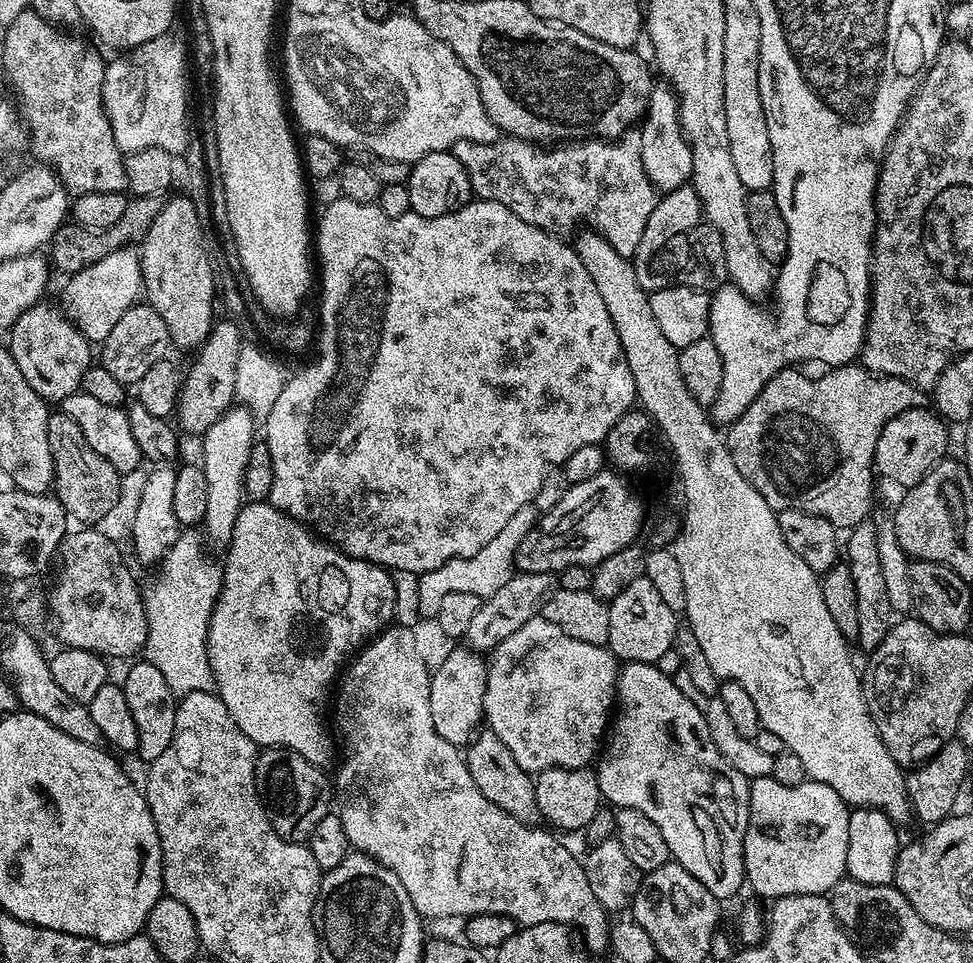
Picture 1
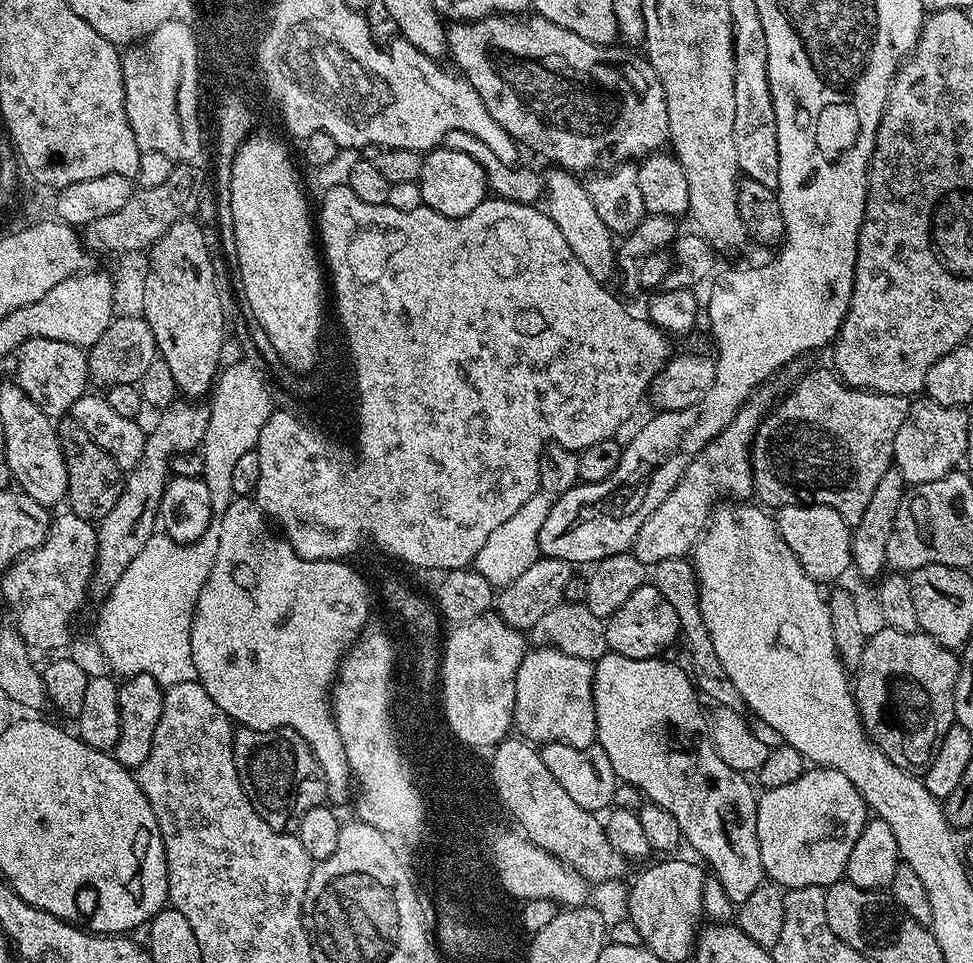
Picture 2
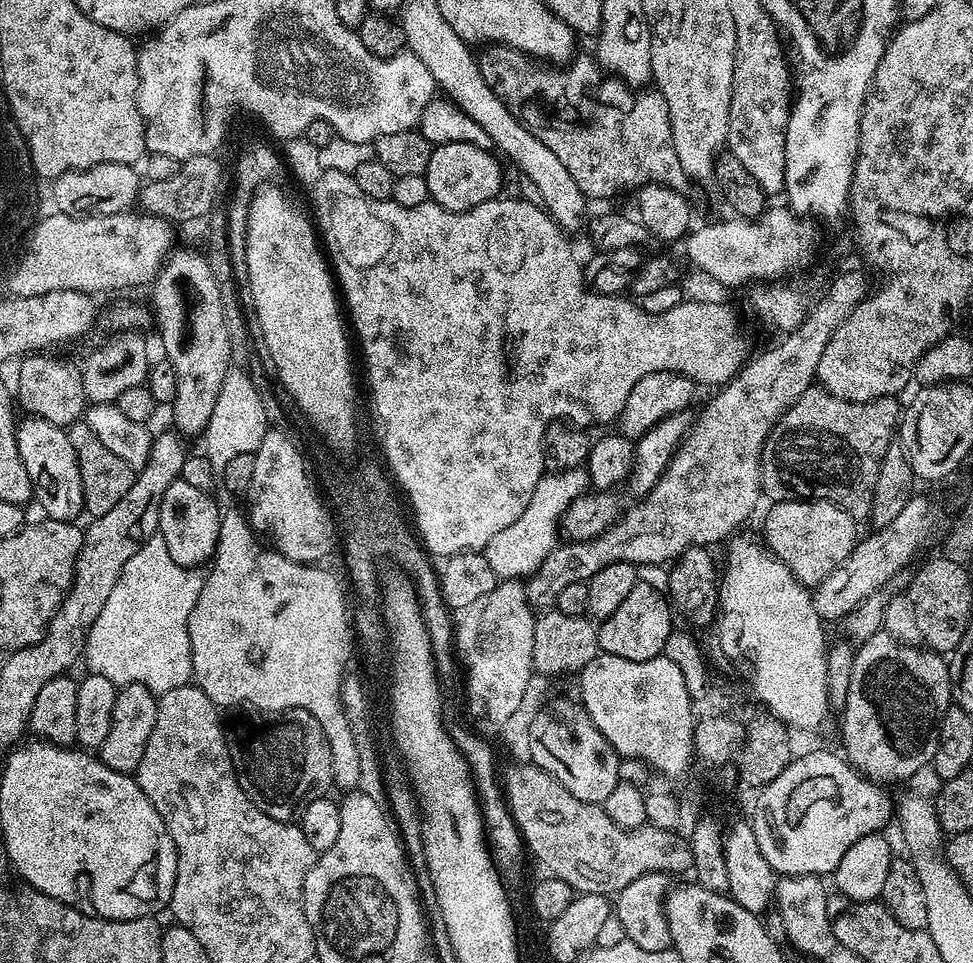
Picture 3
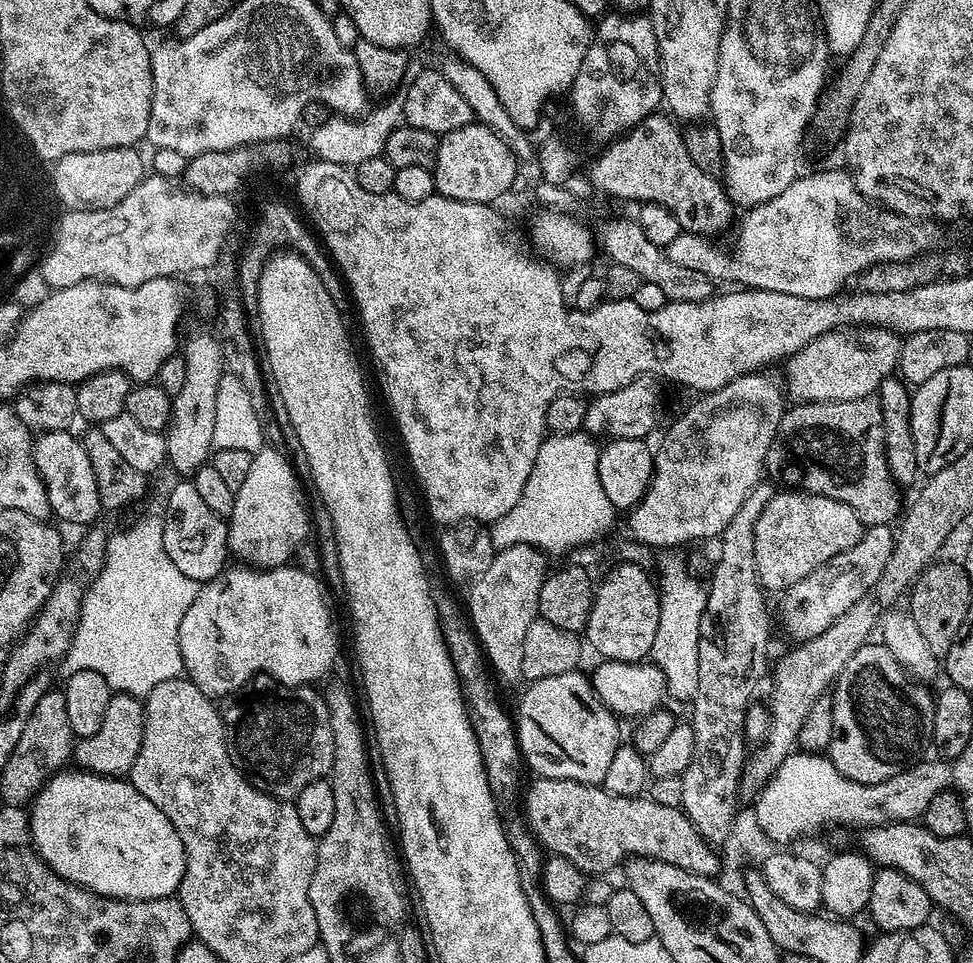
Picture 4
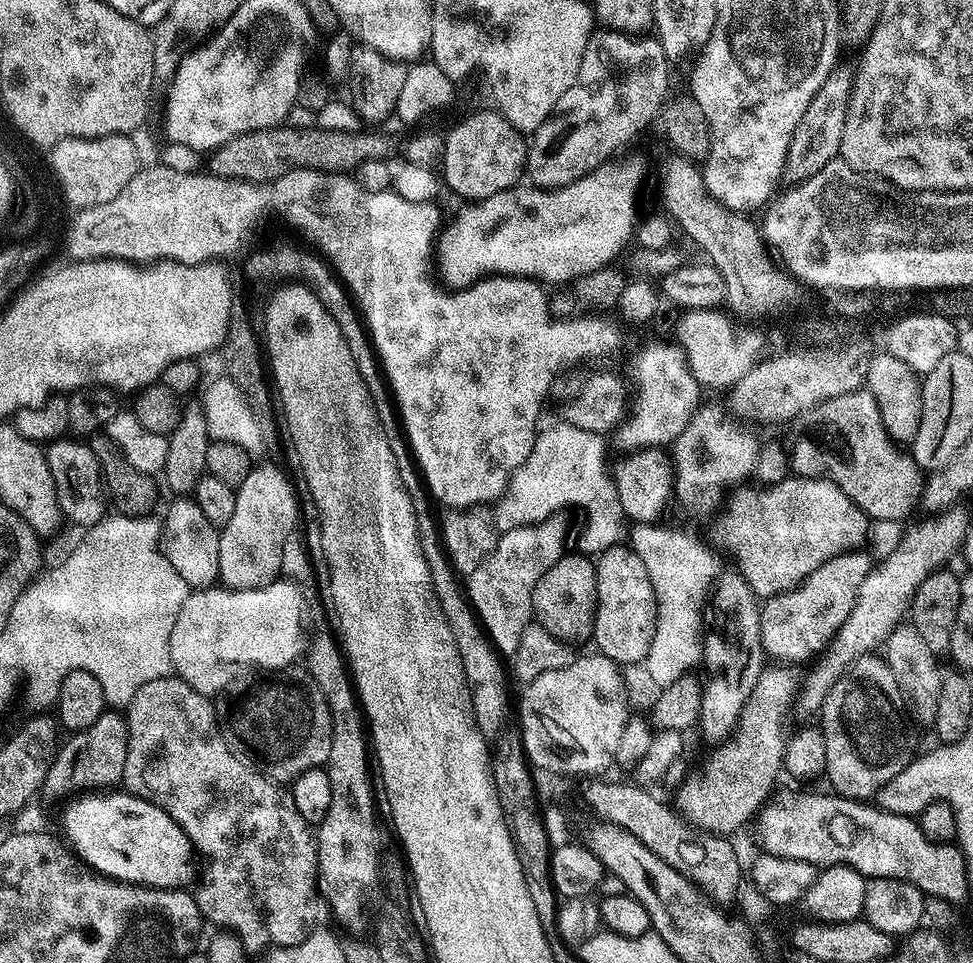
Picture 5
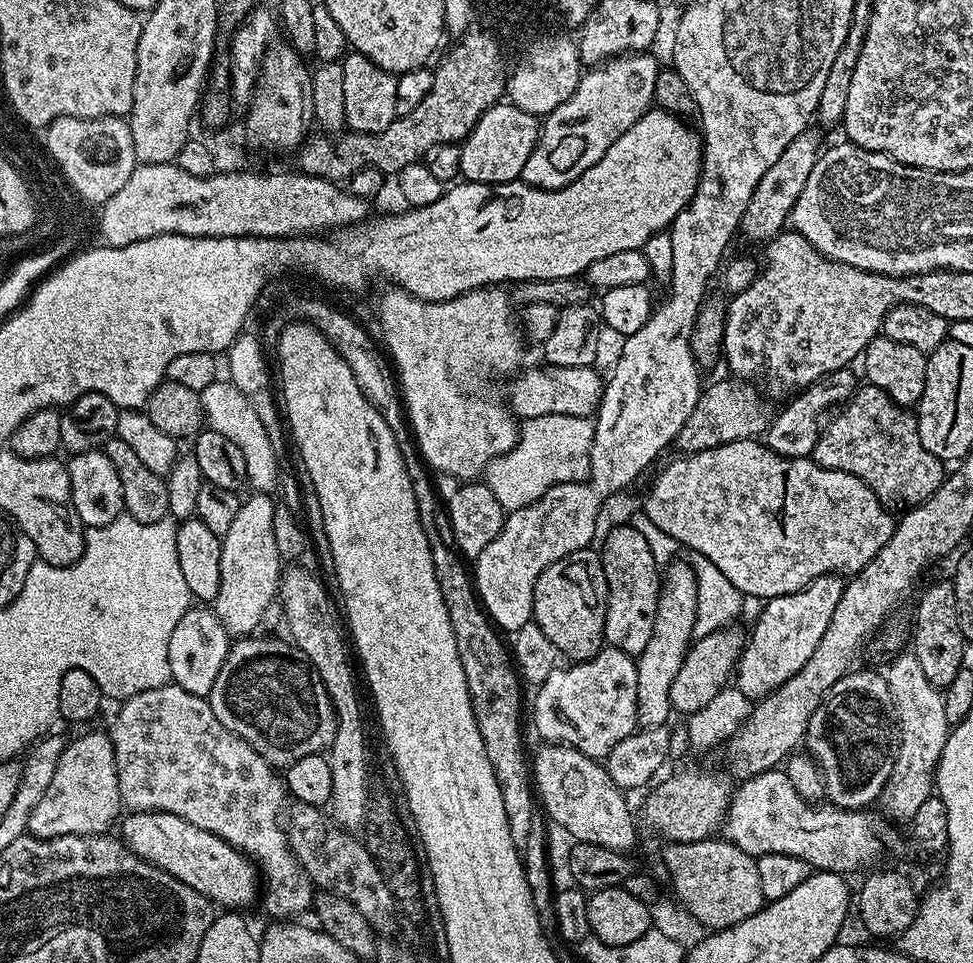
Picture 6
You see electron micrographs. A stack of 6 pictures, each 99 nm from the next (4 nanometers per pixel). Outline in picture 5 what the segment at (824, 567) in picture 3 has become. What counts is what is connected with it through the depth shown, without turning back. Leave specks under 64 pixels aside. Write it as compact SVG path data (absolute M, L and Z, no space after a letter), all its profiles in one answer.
M789 474L777 484L742 487L746 486L735 489L737 492L728 500L728 509L716 520L714 544L721 553L729 552L736 559L735 571L746 578L750 590L754 590L757 598L789 592L810 574L814 574L818 566L830 562L830 558L865 547L864 539L867 538L870 527L869 518L834 482Z

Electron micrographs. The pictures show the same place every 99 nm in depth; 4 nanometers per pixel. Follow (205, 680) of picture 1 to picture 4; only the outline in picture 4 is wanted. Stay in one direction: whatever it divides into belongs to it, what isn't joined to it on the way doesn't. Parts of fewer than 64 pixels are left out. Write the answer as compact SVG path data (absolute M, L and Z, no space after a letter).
M156 515L142 517L137 524L130 525L117 536L109 535L104 564L87 585L72 645L62 658L65 673L94 670L94 674L102 674L102 678L106 678L113 693L125 692L143 698L158 686L158 682L175 680L184 672L178 646L178 626L182 622L182 614L190 610L190 602L194 602L200 584L194 578L186 578L186 574L170 562L162 542L163 533L163 519Z

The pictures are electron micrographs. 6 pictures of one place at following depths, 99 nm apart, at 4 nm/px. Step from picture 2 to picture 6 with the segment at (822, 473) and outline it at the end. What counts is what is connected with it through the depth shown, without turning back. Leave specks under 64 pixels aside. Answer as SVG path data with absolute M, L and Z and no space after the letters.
M861 383L836 414L829 424L827 421L823 425L817 444L810 455L811 459L823 468L854 474L854 478L866 482L866 486L870 486L870 490L874 490L876 497L889 509L907 510L918 507L922 502L926 502L926 498L930 498L930 494L934 494L934 490L938 490L940 483L946 479L945 461L930 454L930 450L922 446L915 415L909 409L896 404L882 390L878 390L878 386Z

